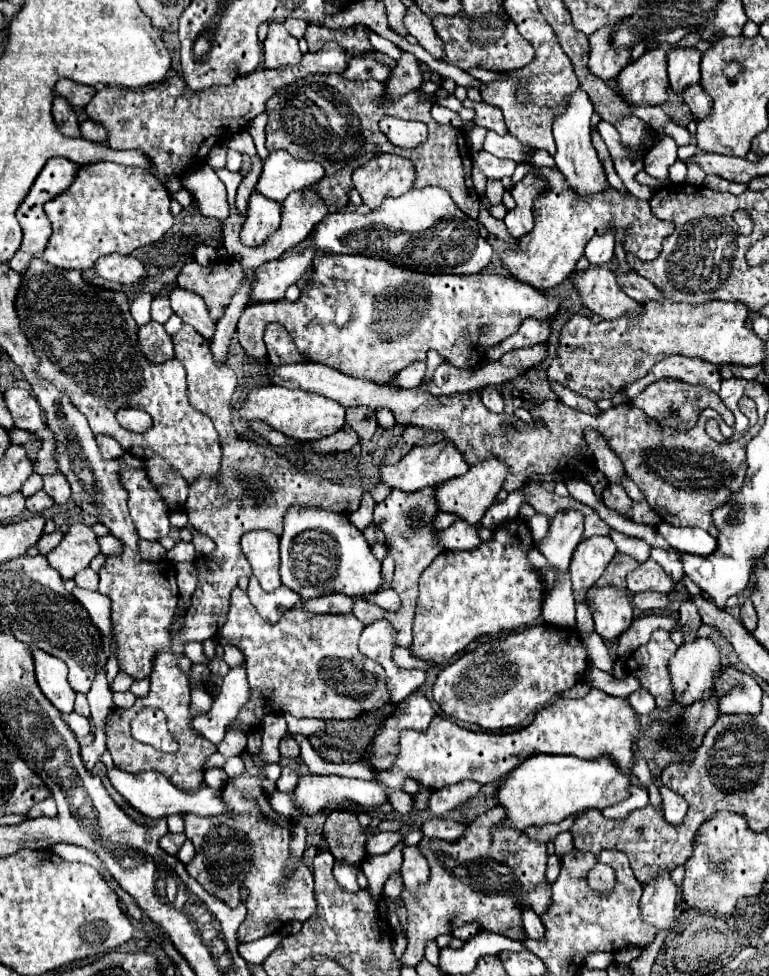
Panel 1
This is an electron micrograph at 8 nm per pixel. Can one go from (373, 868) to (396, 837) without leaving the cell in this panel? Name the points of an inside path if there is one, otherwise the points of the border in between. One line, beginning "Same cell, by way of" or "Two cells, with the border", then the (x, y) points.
Two cells, with the border (367, 855), (382, 855), (390, 853), (392, 851), (392, 848), (395, 848), (397, 845), (400, 845), (404, 841)

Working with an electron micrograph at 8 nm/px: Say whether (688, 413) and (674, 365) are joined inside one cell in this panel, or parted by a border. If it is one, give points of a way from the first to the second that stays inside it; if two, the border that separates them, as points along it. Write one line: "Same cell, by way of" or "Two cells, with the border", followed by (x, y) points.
Two cells, with the border (630, 400), (633, 397), (639, 396), (640, 392), (643, 392), (648, 384), (663, 380), (664, 378), (683, 380), (688, 384), (701, 384), (718, 393)

